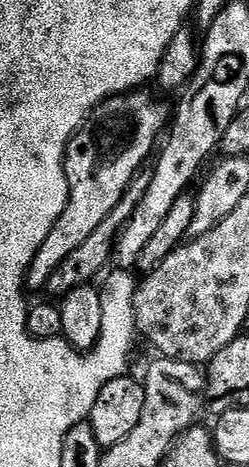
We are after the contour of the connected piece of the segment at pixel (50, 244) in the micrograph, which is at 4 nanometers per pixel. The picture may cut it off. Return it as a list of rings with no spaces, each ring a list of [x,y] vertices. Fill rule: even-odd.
[[[136,90],[104,100],[90,123],[76,132],[74,139],[67,144],[67,158],[63,163],[71,191],[67,209],[61,214],[61,218],[57,218],[57,226],[53,226],[53,230],[49,232],[49,238],[45,238],[45,242],[41,244],[41,250],[37,250],[37,258],[33,258],[25,281],[28,289],[46,289],[51,283],[51,276],[63,265],[65,258],[69,258],[69,254],[73,254],[73,250],[77,250],[77,246],[81,246],[81,242],[85,242],[85,238],[89,238],[89,234],[93,234],[93,230],[97,230],[97,226],[101,226],[101,222],[109,218],[117,202],[121,202],[121,198],[126,194],[128,186],[144,171],[143,163],[150,156],[152,159],[168,124],[169,112],[167,116],[166,106],[161,101],[154,100],[147,90]]]

